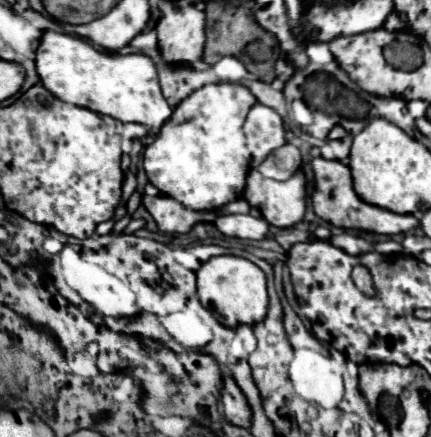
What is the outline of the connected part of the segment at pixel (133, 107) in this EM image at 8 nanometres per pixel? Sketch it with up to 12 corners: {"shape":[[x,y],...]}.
{"shape":[[46,30],[36,70],[56,98],[158,130],[172,114],[146,54]]}

